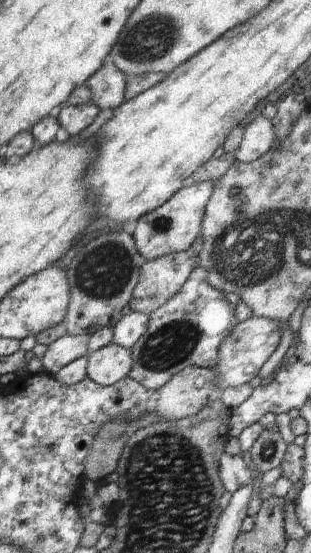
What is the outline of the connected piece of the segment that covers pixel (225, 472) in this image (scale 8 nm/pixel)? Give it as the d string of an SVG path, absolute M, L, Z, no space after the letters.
M223 452L219 459L219 476L225 491L232 494L254 479L252 469L244 463L242 453L230 455Z

